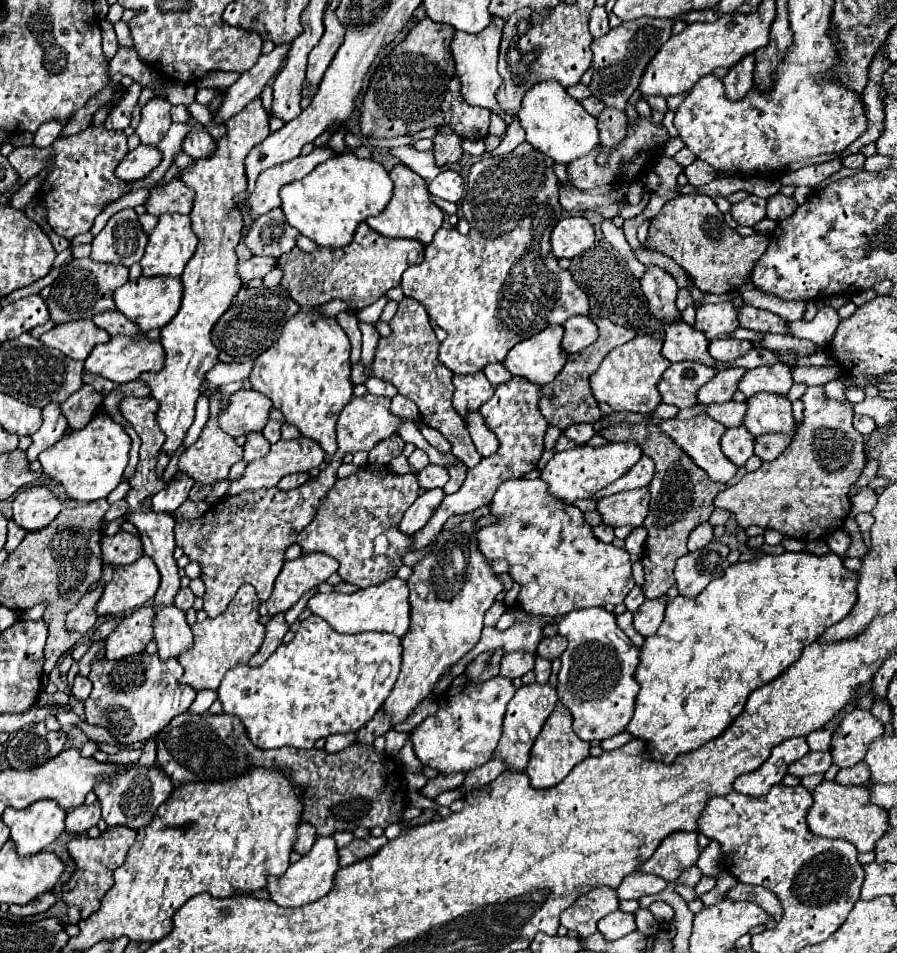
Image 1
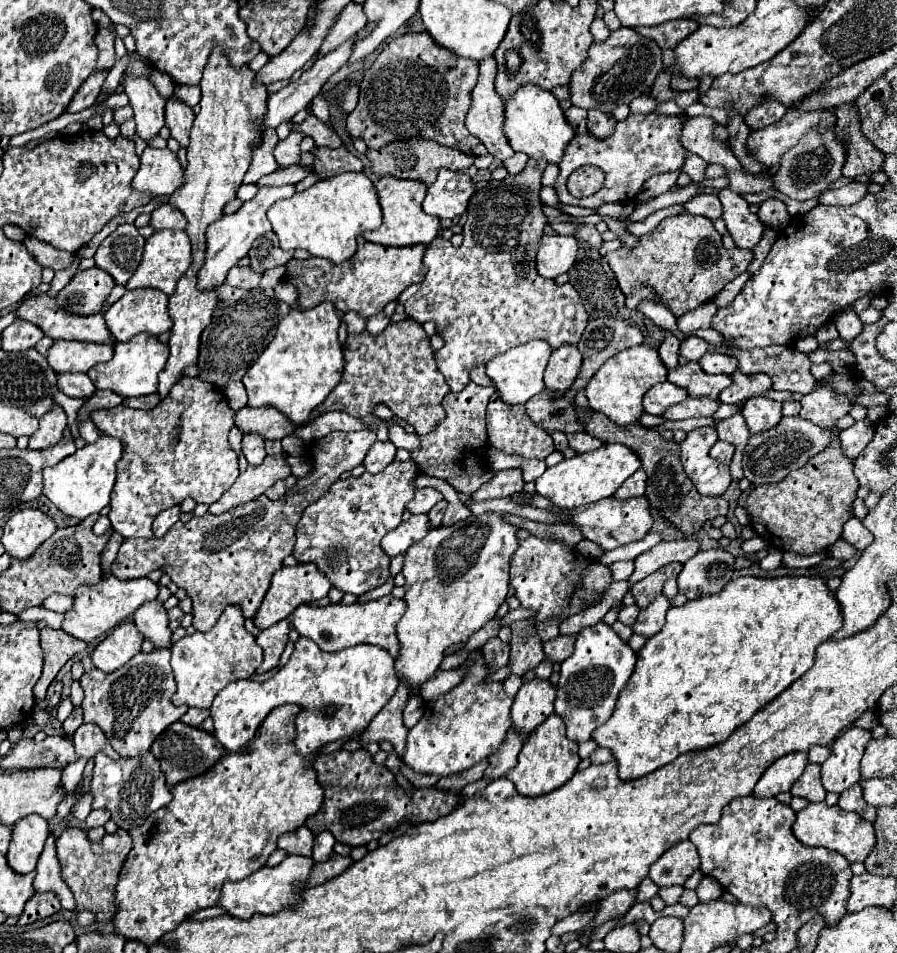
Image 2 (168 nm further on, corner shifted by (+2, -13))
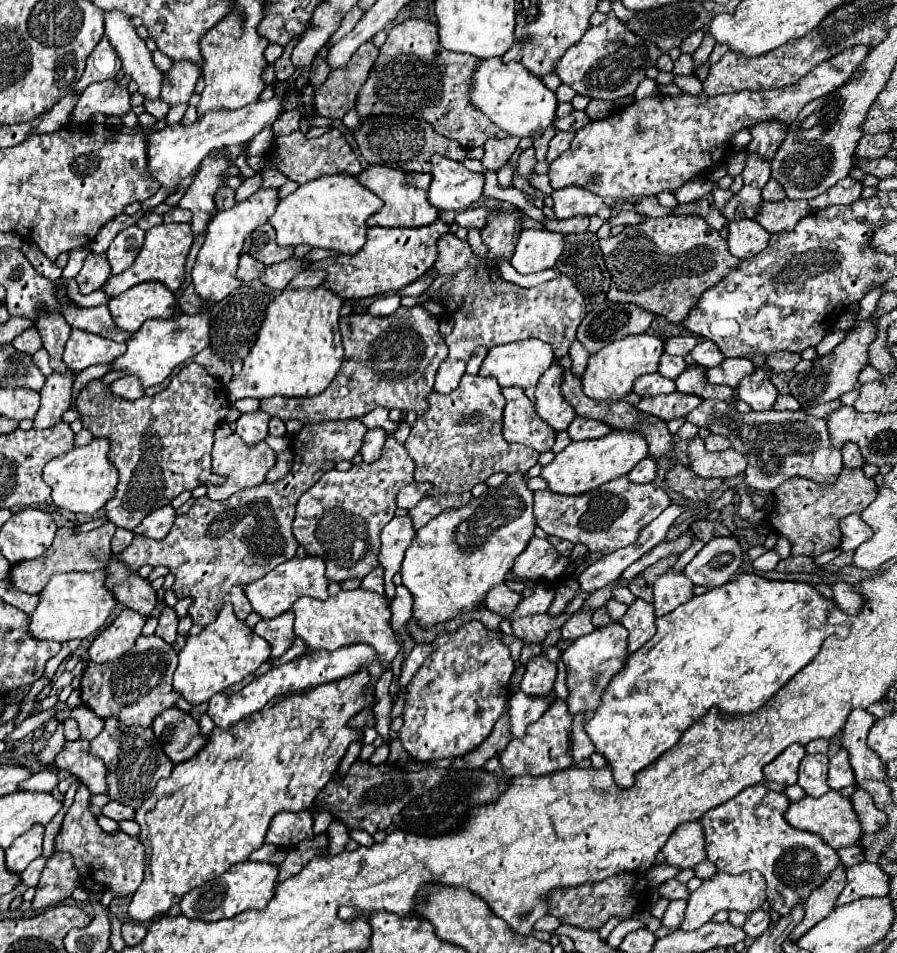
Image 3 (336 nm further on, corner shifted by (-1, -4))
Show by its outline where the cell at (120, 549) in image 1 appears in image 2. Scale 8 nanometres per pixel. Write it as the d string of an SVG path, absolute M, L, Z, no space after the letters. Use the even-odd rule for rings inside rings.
M372 428L360 432L330 432L310 444L308 456L314 470L310 476L298 480L284 498L272 502L262 494L220 516L206 514L202 518L192 516L188 522L176 522L162 538L124 540L112 564L112 574L120 580L132 580L148 576L152 570L164 566L172 582L184 588L192 598L194 628L200 632L212 630L224 608L230 604L240 604L248 618L254 618L270 588L274 572L280 570L282 560L292 554L296 542L294 528L304 508L322 498L342 472L360 466L374 442L376 430Z

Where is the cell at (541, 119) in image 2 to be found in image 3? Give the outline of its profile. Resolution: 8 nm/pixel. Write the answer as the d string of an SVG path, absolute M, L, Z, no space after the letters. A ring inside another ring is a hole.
M501 57L481 59L477 69L471 75L471 105L485 113L497 127L515 137L531 137L537 139L541 133L551 127L555 121L557 99L555 93L549 91L541 79L531 75L523 65L511 61L503 63Z

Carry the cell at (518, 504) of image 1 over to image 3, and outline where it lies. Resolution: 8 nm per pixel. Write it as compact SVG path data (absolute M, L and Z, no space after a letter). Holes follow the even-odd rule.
M531 537L525 551L515 559L511 573L523 579L553 583L565 577L569 565L567 557L559 557L555 547L547 539Z

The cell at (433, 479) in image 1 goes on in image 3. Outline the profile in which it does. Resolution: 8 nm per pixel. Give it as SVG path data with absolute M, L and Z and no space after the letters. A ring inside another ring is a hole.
M415 481L409 483L409 485L405 485L405 487L401 489L401 493L397 495L397 507L413 509L431 487L433 487L431 483L415 483Z

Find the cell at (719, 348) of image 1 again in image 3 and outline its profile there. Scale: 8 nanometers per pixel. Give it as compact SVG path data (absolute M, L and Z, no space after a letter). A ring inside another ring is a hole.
M701 341L695 345L695 349L691 349L691 357L697 361L697 365L701 367L715 367L723 361L723 355L719 353L717 345L711 341Z

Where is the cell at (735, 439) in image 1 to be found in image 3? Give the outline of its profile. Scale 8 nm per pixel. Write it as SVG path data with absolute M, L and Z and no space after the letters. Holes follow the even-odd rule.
M709 435L705 437L705 449L707 451L725 451L731 447L731 441L721 435Z

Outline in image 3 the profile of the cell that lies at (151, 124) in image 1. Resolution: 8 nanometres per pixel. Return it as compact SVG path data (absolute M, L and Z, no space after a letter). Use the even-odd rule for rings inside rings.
M117 9L103 11L105 35L113 49L117 51L123 71L139 85L139 93L145 99L157 99L161 93L163 73L155 67L151 51L145 47L145 41L137 35L137 29L131 25L131 17L119 13Z

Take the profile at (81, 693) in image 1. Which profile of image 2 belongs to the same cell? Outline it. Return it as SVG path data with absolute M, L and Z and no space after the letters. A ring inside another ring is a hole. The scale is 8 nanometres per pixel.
M76 706L74 710L72 710L72 714L64 720L64 724L62 724L62 728L64 728L64 732L66 734L74 734L76 732L76 728L82 724L82 710L80 710L80 706Z

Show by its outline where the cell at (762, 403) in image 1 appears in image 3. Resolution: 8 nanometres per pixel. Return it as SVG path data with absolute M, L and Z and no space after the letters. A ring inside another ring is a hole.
M757 367L755 373L747 375L737 385L737 395L741 401L749 403L753 411L769 411L777 399L777 389L769 379L769 371Z

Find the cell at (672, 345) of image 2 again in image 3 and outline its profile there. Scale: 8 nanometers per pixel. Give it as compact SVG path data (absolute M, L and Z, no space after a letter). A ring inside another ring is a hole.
M663 355L663 357L661 357L661 363L659 363L659 373L661 373L663 377L675 381L675 379L683 373L685 367L687 367L687 365L685 365L685 359L683 359L683 357Z

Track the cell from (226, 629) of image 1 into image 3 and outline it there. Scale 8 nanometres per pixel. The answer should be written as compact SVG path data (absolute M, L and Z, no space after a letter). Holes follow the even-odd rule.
M227 603L217 621L207 625L199 635L189 635L187 645L179 651L179 665L173 675L173 689L191 705L209 701L215 693L241 681L263 665L271 655L271 647L265 639L255 635L243 621L233 613L233 605Z

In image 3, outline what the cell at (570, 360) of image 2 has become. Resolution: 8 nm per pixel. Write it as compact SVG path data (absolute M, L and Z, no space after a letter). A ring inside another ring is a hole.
M551 365L541 375L535 389L535 411L557 433L567 431L571 421L577 417L575 409L561 397L561 377L563 369L559 365Z

